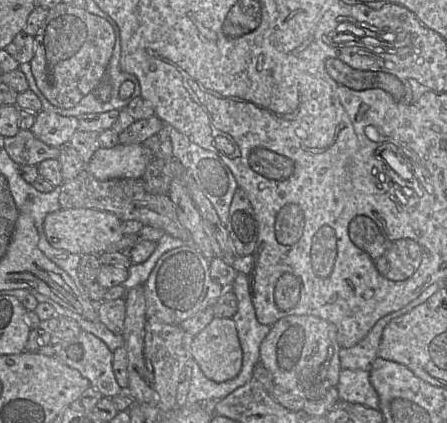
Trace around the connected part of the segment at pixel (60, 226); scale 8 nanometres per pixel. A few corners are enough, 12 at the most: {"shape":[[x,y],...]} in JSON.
{"shape":[[92,208],[46,215],[57,249],[101,254],[123,236],[122,221]]}

